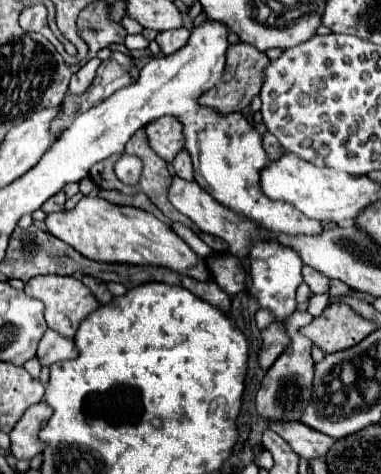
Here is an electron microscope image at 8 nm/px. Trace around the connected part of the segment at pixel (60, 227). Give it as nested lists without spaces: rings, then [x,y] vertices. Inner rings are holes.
[[[83,196],[73,210],[47,214],[47,230],[79,250],[83,256],[97,262],[125,262],[125,264],[155,264],[175,272],[183,272],[197,280],[209,280],[205,260],[199,256],[161,220],[151,212],[133,206],[117,206],[103,198]],[[201,262],[201,264],[199,264]]]

